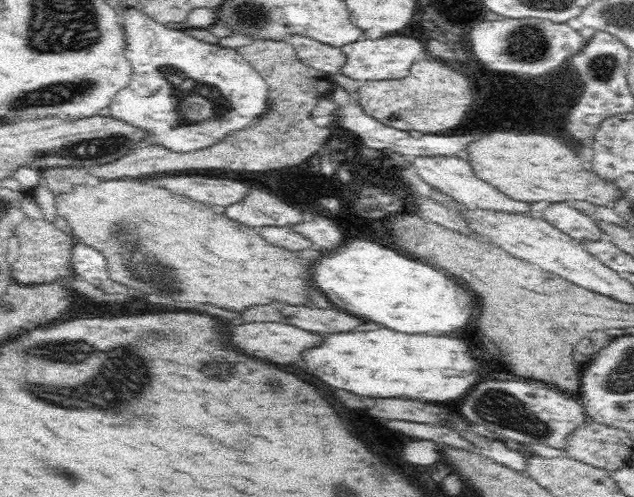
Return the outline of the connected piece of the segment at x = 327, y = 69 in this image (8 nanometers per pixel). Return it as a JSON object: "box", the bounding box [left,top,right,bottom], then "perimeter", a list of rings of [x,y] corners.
{"box":[289,37,344,75],"perimeter":[[[289,37],[289,44],[294,49],[296,60],[315,71],[333,75],[344,61],[339,48],[313,41],[308,37]]]}

